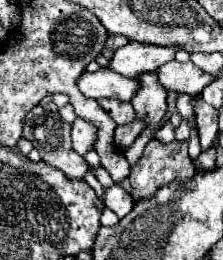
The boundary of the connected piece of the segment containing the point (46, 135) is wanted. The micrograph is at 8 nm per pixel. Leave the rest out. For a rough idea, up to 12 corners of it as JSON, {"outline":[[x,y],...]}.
{"outline":[[36,105],[24,137],[72,181],[90,165],[72,151],[72,127]]}

